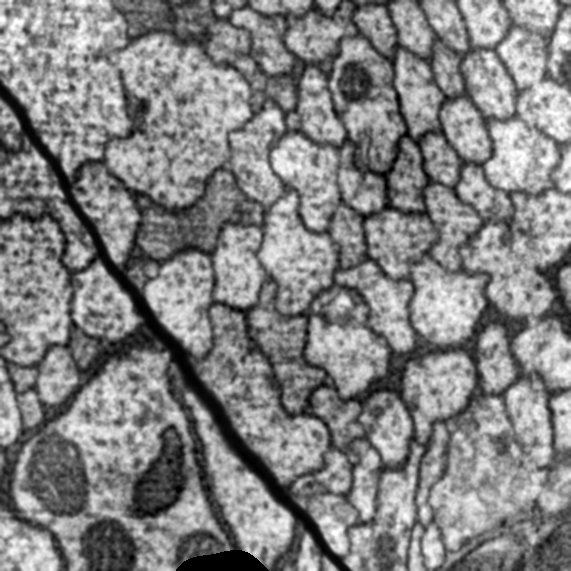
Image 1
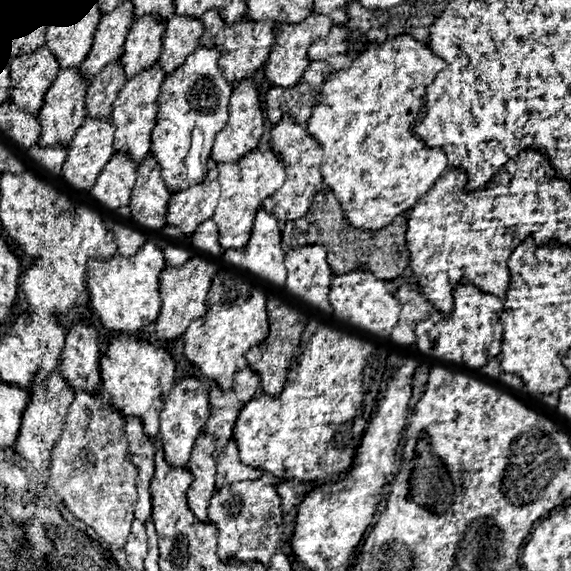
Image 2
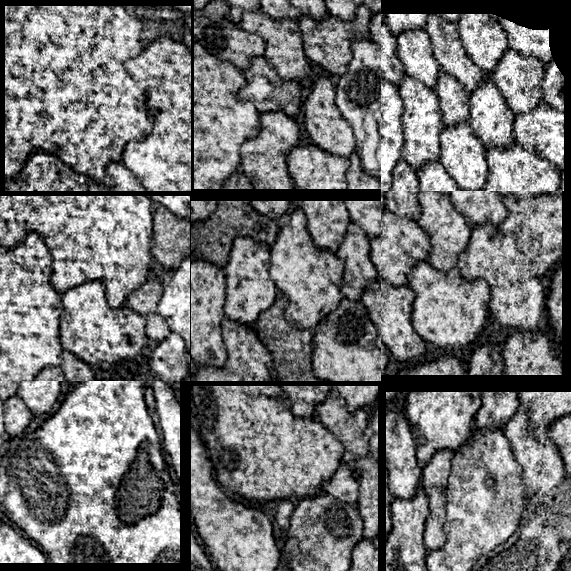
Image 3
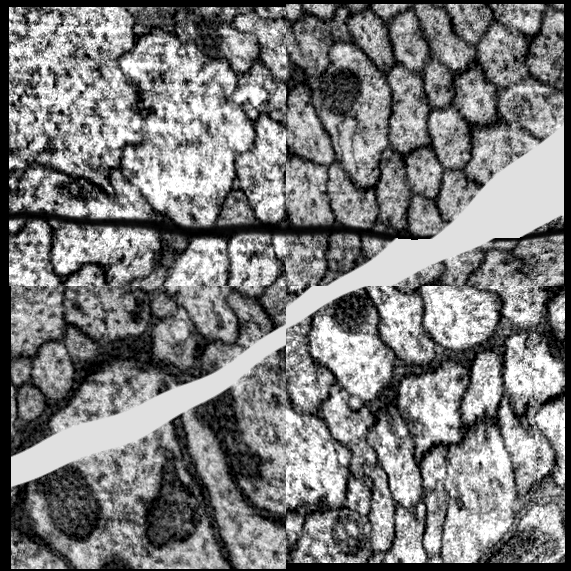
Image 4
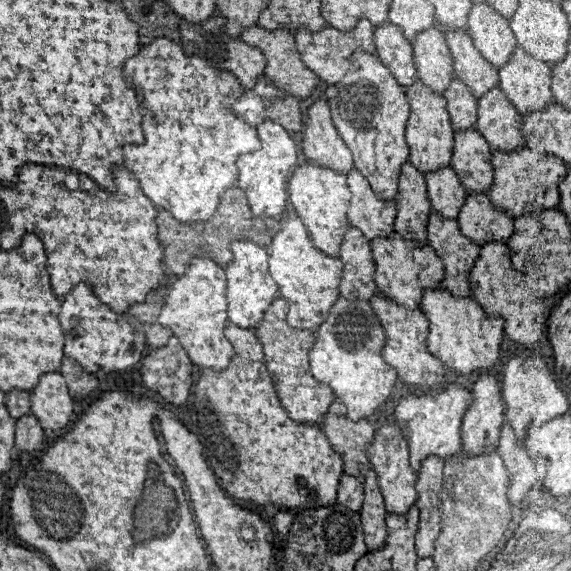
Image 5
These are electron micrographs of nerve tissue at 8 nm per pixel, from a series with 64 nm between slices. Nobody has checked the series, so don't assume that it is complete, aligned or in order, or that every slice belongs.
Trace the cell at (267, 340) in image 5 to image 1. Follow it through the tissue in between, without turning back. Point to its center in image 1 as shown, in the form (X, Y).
(283, 338)

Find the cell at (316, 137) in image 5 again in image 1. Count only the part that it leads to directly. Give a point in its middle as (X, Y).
(318, 121)

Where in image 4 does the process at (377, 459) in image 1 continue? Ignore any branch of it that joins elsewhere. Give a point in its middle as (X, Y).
(382, 518)

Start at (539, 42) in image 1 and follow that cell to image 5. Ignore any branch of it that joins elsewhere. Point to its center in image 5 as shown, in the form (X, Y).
(526, 83)

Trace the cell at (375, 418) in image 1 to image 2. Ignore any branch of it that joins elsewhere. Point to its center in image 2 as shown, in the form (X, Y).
(183, 415)

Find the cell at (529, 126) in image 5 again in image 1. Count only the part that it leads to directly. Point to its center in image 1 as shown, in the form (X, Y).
(549, 107)

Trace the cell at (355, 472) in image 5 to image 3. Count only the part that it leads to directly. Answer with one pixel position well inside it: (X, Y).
(334, 414)

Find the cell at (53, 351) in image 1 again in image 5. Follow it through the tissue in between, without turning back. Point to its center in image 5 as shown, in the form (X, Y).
(52, 402)

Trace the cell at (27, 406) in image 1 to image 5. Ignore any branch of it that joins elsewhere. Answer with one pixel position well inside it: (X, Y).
(30, 436)

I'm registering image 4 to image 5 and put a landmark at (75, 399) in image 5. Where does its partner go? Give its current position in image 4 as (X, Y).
(78, 373)

